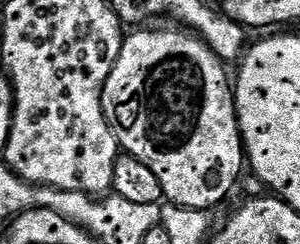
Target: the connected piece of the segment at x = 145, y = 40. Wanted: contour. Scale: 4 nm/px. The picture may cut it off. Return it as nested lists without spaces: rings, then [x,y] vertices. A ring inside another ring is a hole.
[[[165,27],[162,31],[145,31],[149,29],[137,29],[134,35],[126,34],[121,44],[121,52],[111,69],[111,77],[107,77],[101,104],[105,110],[105,116],[109,122],[109,128],[115,133],[120,150],[126,155],[135,157],[159,177],[161,194],[166,200],[170,199],[177,207],[186,207],[189,211],[205,211],[208,207],[217,207],[233,191],[237,178],[241,175],[241,166],[247,163],[247,152],[243,146],[241,126],[237,120],[237,100],[235,87],[228,75],[226,64],[218,57],[210,47],[206,45],[196,34],[188,30],[176,31],[173,27]]]

